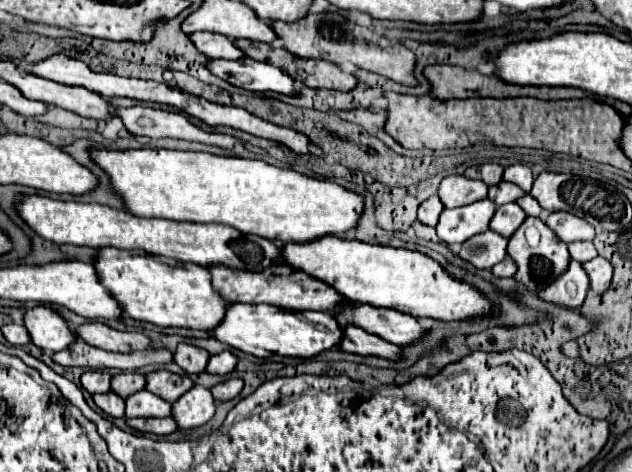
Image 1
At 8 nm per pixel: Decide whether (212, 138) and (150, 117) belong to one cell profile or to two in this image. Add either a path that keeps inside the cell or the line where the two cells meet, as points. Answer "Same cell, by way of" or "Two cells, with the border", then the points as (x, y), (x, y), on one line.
Same cell, by way of (181, 133)

